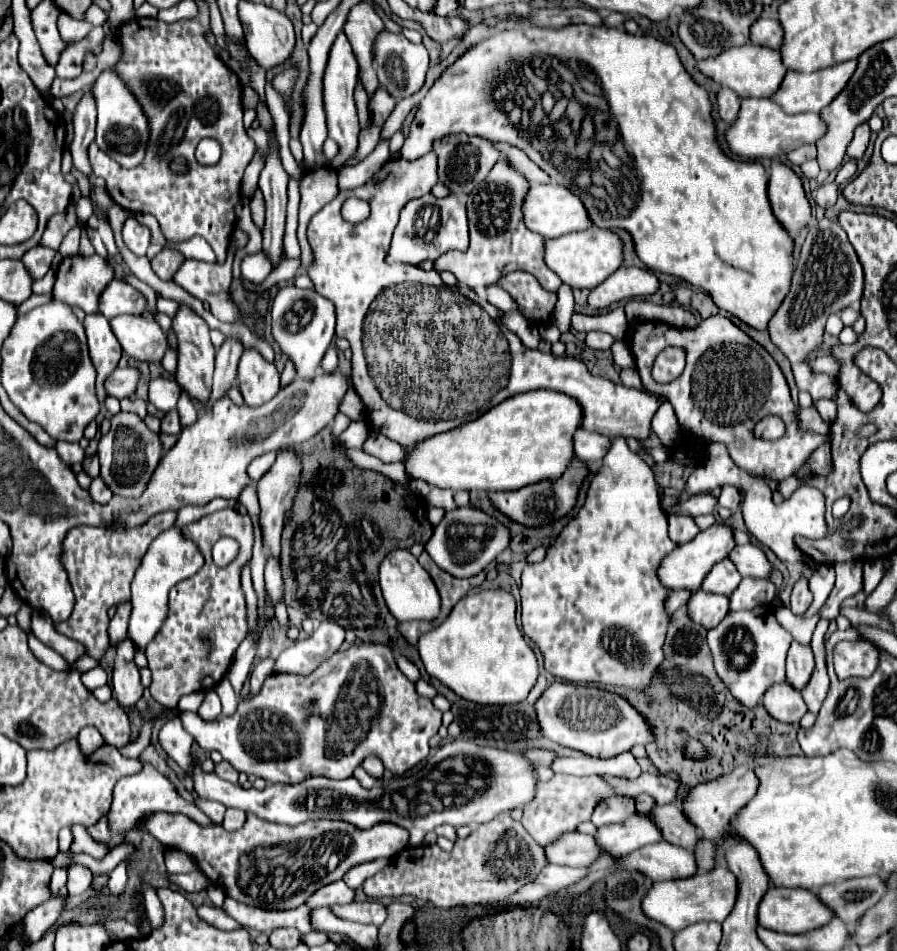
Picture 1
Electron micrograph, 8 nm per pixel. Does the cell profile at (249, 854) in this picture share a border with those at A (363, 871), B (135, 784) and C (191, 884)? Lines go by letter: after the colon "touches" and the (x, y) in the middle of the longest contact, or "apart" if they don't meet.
A: touches (363, 863)
B: touches (172, 813)
C: touches (205, 875)

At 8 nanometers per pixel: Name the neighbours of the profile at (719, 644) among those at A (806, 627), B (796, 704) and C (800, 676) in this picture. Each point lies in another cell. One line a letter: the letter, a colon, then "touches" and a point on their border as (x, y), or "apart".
A: touches (782, 624)
B: touches (768, 689)
C: touches (785, 660)

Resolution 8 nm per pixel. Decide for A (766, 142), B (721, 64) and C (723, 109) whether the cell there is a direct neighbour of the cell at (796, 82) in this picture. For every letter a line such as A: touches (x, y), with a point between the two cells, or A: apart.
A: touches (788, 112)
B: touches (779, 85)
C: apart

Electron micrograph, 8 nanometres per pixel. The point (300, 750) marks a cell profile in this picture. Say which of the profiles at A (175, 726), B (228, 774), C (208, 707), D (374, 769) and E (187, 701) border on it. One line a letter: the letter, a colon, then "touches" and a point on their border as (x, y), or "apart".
A: touches (186, 730)
B: touches (231, 765)
C: touches (205, 719)
D: touches (377, 758)
E: touches (187, 710)

